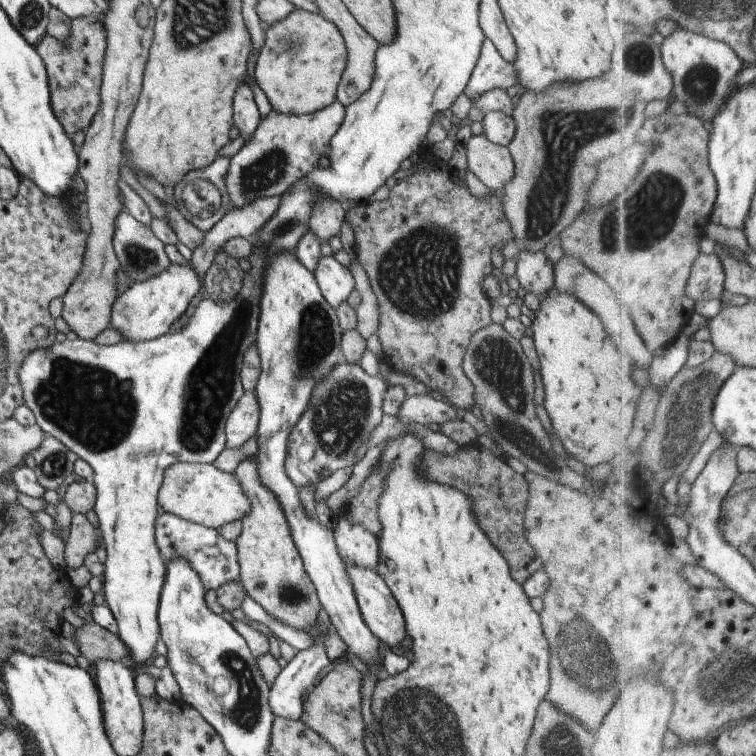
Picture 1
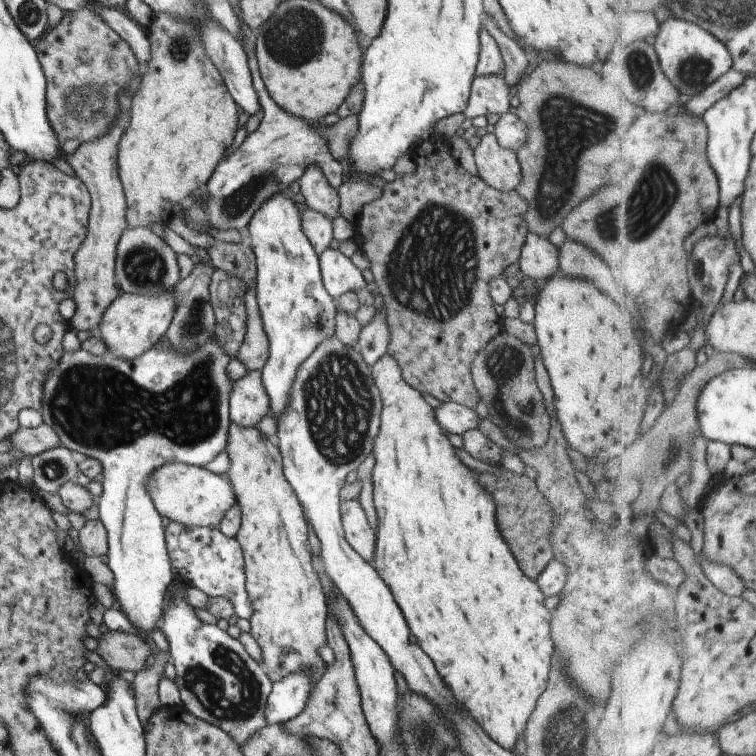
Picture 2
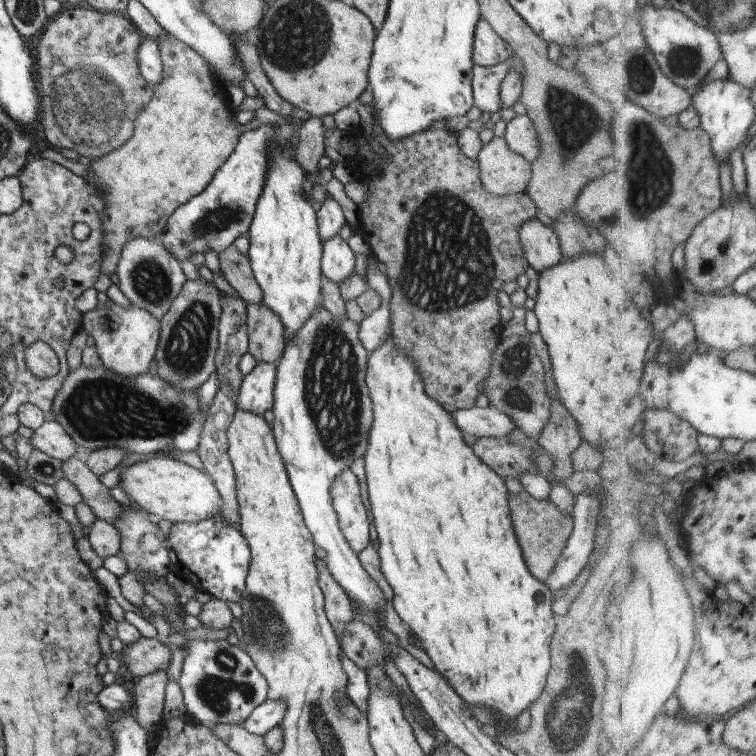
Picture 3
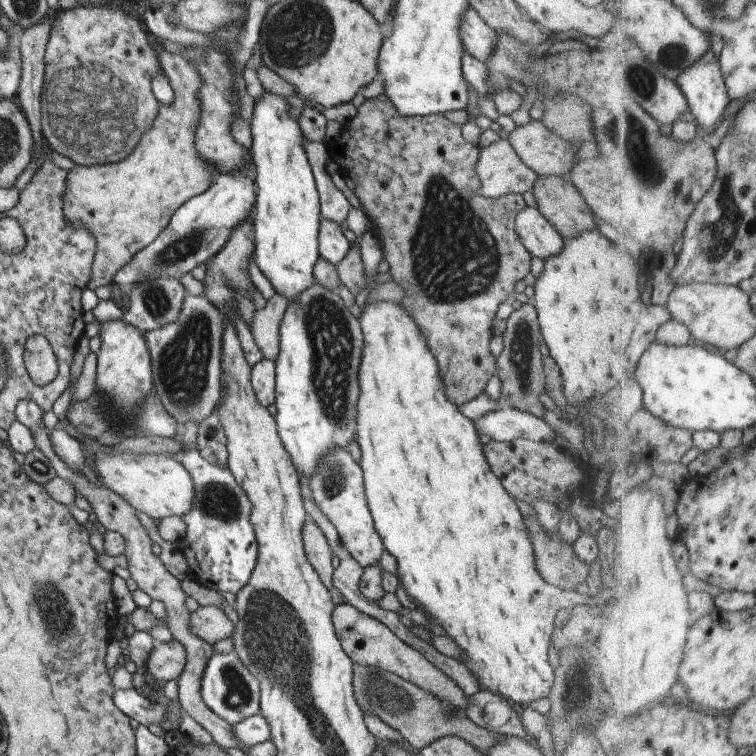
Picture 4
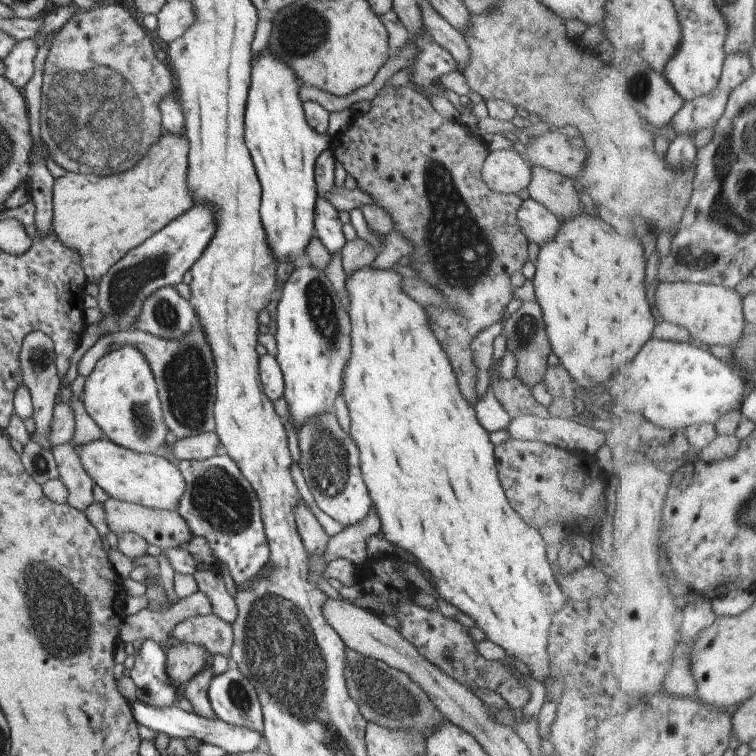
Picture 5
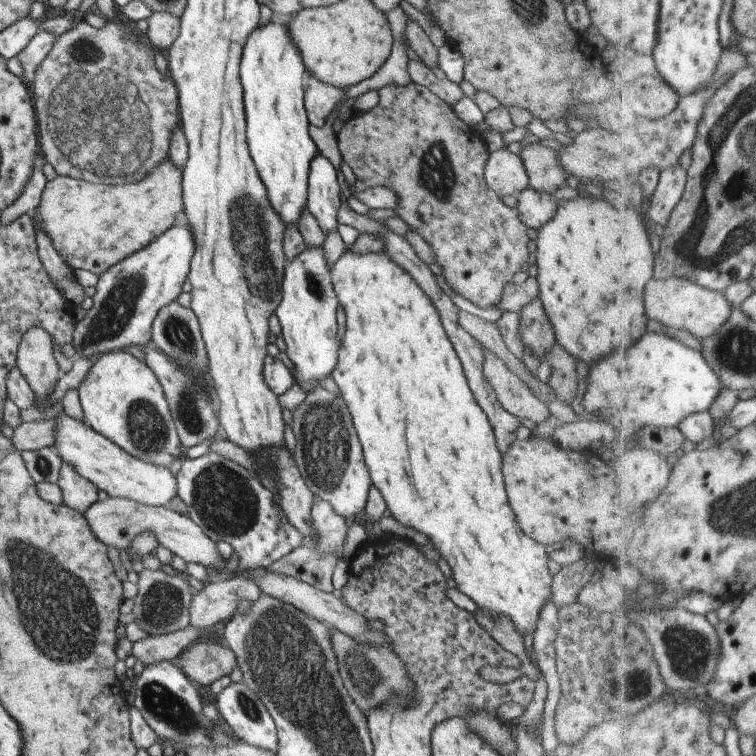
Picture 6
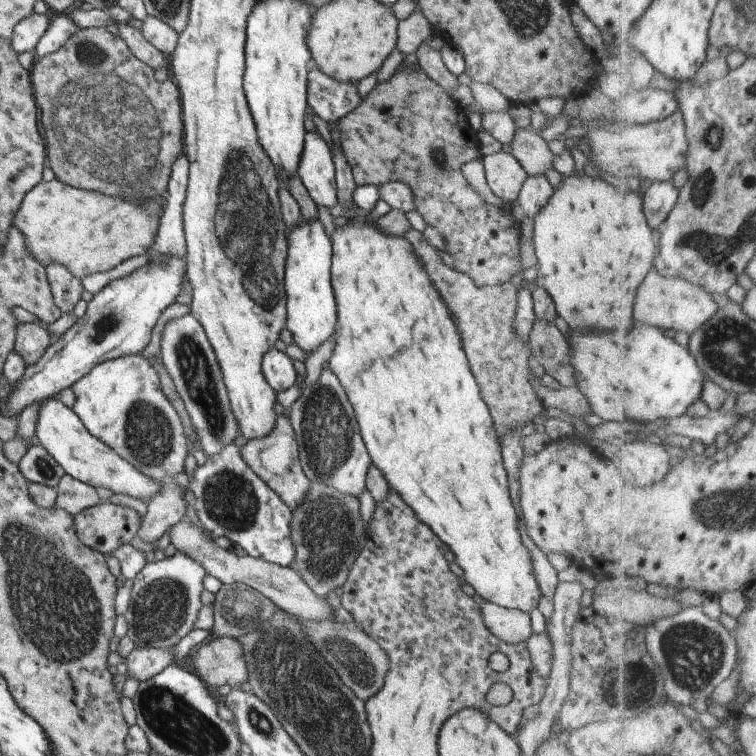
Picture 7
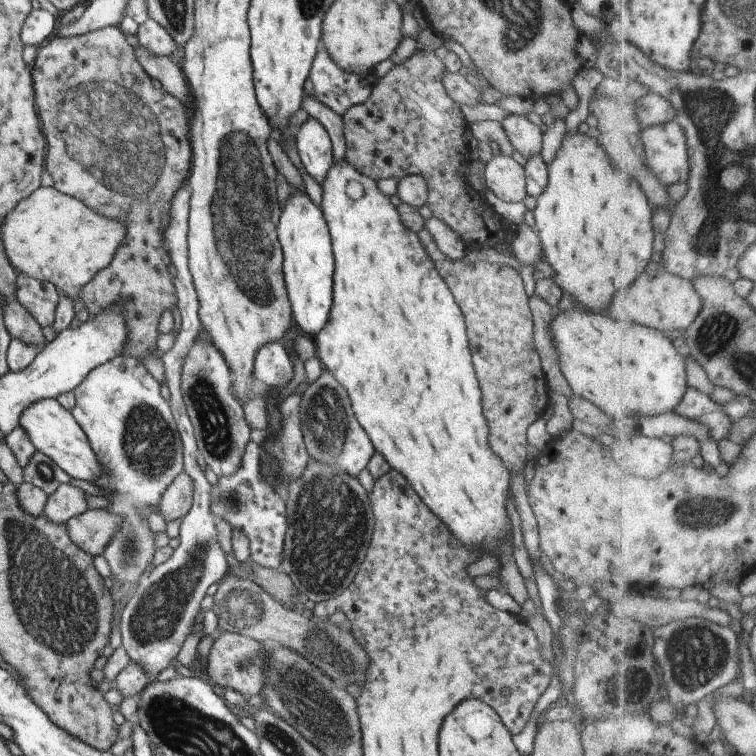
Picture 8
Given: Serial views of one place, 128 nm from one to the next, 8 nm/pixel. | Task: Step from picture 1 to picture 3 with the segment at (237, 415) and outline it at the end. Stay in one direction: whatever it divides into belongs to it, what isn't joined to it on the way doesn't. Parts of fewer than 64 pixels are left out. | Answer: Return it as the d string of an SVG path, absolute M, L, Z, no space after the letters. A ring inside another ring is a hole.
M257 363L241 379L241 386L235 398L235 407L253 414L263 414L272 407L272 390L275 380L275 365Z

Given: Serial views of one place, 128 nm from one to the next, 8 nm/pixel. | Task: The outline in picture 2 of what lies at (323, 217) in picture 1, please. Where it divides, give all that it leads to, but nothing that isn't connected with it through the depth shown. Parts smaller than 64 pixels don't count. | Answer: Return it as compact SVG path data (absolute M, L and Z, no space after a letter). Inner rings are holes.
M305 166L298 182L298 196L304 199L308 209L321 212L331 220L338 215L340 200L337 191L329 186L317 166Z

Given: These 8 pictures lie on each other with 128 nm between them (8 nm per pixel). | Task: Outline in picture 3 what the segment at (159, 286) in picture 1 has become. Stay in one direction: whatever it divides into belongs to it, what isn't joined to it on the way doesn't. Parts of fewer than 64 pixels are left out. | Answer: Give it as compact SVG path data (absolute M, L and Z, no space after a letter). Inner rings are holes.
M97 293L97 306L82 315L82 330L94 340L101 367L119 376L139 376L148 372L159 338L159 321L149 312L129 304L121 308L104 293Z

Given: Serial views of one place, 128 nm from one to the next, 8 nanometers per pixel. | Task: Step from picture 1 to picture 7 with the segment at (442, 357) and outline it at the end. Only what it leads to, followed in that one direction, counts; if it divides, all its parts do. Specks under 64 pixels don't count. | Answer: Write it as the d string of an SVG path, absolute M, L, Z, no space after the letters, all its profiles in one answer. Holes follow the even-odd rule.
M405 66L399 73L394 73L387 80L377 83L367 94L367 96L359 101L359 104L349 112L345 113L337 122L339 129L339 144L341 151L344 152L344 158L349 164L351 174L356 186L365 186L365 184L380 185L383 183L397 180L407 184L411 194L413 194L413 206L415 206L415 212L419 212L423 222L426 226L433 226L437 228L437 232L441 232L441 238L445 240L444 257L451 264L453 270L457 272L463 272L467 274L475 286L491 286L493 284L503 284L510 280L516 280L520 275L521 264L519 264L519 223L517 222L517 213L503 210L502 207L488 204L485 200L481 200L481 196L473 190L473 188L467 183L467 180L461 173L461 166L470 159L480 158L480 151L478 150L478 143L476 141L476 131L474 131L470 124L466 120L466 116L459 108L459 106L450 98L450 95L446 93L440 86L437 86L420 67L410 69L409 66Z

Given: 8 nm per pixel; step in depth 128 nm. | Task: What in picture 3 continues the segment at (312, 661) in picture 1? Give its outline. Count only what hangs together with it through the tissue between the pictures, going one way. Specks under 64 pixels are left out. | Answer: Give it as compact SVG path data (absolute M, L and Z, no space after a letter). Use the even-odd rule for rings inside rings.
M266 700L256 706L245 718L243 726L253 736L263 736L273 727L276 727L285 712L283 700Z

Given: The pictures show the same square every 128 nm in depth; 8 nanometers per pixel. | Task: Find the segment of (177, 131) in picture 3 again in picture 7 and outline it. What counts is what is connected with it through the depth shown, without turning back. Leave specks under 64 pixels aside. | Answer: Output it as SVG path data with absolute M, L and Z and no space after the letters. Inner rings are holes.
M52 179L41 181L23 196L10 225L23 234L29 254L41 266L57 262L77 280L82 280L94 272L107 272L127 258L145 254L153 244L163 202L161 198L153 198L135 204L99 192L71 188Z

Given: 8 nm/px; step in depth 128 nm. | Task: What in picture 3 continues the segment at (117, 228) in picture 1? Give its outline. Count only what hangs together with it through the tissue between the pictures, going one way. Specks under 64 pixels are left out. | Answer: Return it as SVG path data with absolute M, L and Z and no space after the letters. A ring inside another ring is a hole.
M133 238L121 248L114 281L117 282L121 294L133 306L149 312L153 318L159 320L169 310L173 299L181 292L181 286L186 280L179 263L157 239Z

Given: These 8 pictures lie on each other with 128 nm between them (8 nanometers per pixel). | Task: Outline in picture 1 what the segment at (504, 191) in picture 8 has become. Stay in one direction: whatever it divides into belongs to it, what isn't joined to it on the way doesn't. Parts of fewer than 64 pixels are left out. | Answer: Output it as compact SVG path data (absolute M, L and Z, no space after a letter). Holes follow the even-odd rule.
M483 134L471 135L464 144L466 170L491 192L498 192L511 180L514 164L506 147L489 142Z

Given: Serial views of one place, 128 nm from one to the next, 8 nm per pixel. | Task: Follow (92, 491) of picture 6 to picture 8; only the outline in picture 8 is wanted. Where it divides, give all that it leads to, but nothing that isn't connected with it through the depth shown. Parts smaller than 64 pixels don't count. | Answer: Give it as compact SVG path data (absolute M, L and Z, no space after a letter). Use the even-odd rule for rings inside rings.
M66 483L48 496L41 515L53 523L67 524L69 518L84 514L86 511L87 502L83 490Z

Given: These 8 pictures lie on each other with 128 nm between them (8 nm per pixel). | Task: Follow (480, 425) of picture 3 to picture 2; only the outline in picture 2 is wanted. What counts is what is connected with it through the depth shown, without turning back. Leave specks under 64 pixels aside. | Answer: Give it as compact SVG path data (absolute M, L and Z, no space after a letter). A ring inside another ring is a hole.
M454 402L441 403L433 408L433 418L443 430L459 435L467 430L478 429L481 422L474 409Z

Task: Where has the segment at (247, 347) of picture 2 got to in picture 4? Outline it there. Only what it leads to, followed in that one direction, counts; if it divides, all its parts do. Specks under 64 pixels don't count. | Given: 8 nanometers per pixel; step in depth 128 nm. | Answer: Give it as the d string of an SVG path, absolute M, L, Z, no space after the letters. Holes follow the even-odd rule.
M274 292L265 301L265 306L261 310L254 310L253 312L253 318L249 322L249 332L255 346L259 348L259 352L263 356L262 358L274 361L277 356L277 344L279 344L277 330L287 304L287 298Z

